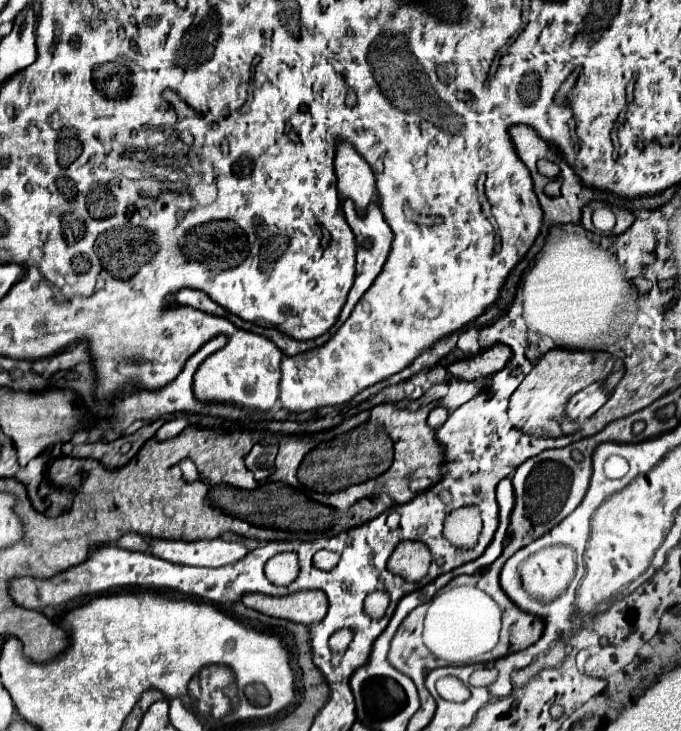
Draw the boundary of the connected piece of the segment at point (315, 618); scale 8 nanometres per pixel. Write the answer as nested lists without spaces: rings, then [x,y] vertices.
[[[316,590],[296,592],[290,596],[282,596],[282,598],[246,594],[242,598],[242,604],[252,610],[258,610],[266,616],[292,620],[292,622],[298,622],[304,626],[312,626],[312,624],[320,622],[322,616],[326,614],[326,608],[328,608],[326,598]]]

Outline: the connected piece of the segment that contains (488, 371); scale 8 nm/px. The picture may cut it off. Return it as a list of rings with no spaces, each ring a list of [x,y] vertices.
[[[504,344],[488,348],[488,354],[478,354],[476,358],[464,360],[464,380],[478,380],[500,372],[512,358],[512,350]]]

